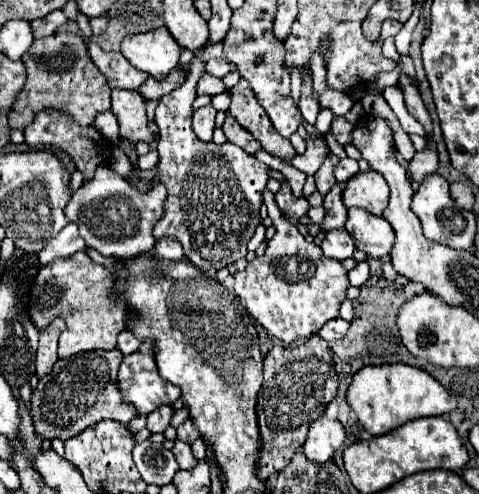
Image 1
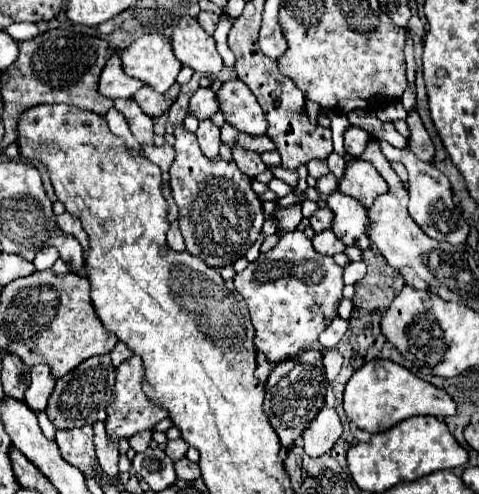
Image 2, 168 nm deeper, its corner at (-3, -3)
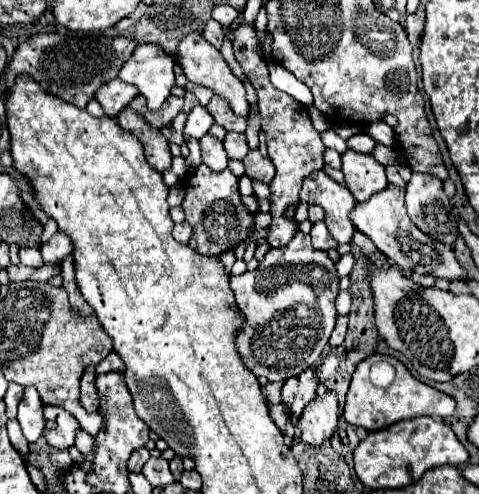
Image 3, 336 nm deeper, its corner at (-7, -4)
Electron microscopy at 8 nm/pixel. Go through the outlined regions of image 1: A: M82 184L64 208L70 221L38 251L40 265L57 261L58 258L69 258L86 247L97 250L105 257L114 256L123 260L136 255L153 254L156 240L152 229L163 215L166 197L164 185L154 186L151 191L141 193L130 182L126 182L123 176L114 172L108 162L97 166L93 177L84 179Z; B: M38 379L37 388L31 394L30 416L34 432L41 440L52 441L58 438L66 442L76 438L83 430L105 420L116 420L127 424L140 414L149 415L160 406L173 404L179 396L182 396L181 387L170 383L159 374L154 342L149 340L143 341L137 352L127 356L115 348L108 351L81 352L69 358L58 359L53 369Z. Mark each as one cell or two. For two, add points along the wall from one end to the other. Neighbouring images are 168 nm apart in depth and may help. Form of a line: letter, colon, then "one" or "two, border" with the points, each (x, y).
A: two, border (69, 221), (72, 221), (77, 226), (78, 233), (86, 246)
B: two, border (124, 356), (117, 372), (119, 391), (136, 408), (138, 414)

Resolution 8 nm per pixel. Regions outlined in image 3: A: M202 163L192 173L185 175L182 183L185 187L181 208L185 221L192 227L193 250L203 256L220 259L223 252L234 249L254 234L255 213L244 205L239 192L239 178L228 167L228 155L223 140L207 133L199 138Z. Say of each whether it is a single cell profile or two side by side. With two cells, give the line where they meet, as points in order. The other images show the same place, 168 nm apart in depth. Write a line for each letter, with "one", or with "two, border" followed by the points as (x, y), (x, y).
A: two, border (202, 163), (209, 169), (214, 170), (221, 170), (226, 167)

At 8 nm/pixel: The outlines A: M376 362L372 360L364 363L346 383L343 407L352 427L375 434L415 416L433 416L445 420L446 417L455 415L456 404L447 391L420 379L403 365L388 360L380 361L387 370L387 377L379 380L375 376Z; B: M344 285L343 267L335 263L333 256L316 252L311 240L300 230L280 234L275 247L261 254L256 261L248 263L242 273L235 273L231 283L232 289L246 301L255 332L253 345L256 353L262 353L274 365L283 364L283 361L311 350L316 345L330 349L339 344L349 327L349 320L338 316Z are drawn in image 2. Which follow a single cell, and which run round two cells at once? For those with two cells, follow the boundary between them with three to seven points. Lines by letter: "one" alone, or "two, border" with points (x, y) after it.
A: one
B: two, border (337, 316), (319, 334), (318, 344)

